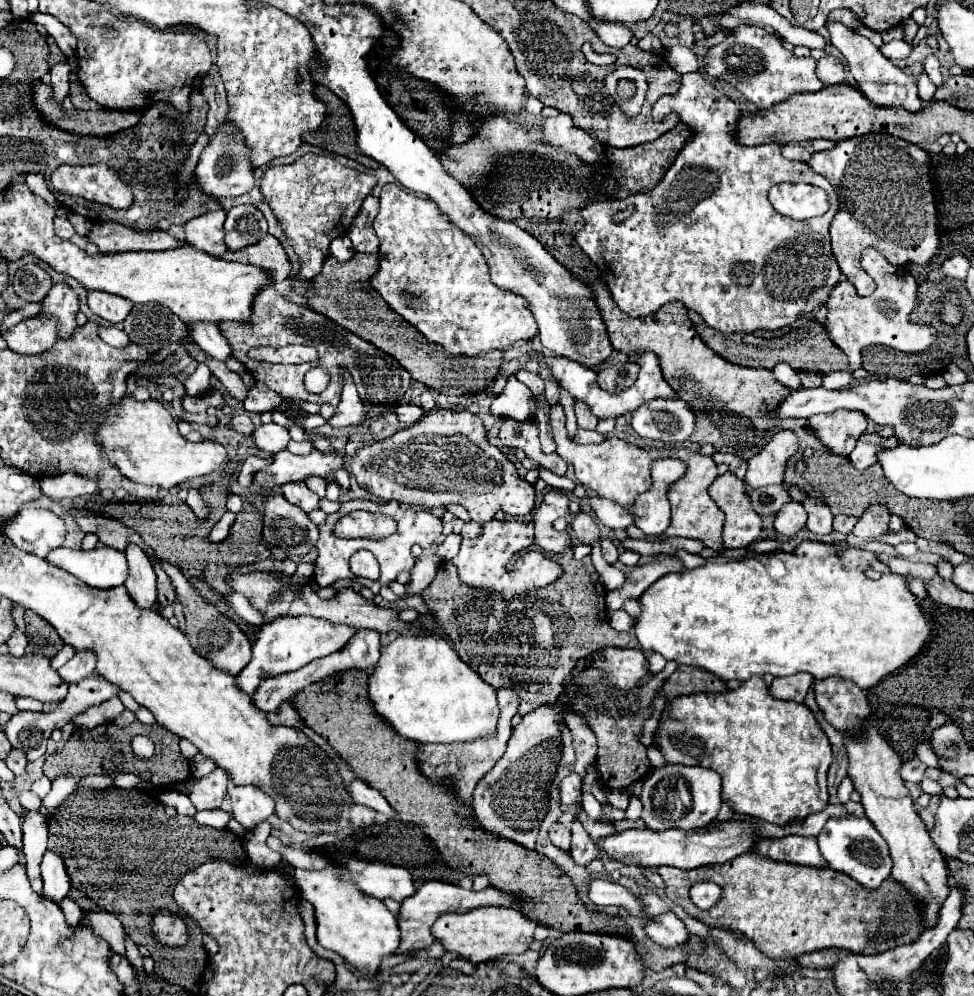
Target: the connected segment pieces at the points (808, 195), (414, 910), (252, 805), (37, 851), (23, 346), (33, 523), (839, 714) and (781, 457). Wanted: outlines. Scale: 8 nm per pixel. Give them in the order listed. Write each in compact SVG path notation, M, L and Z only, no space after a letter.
M776 184L768 192L770 204L784 216L794 220L808 220L822 216L828 210L828 194L812 184Z
M440 880L426 882L424 886L420 886L416 890L414 896L406 898L400 906L398 926L400 926L400 932L402 932L402 942L400 942L398 952L408 954L408 952L414 952L414 950L424 950L424 948L432 946L436 942L436 938L432 934L432 924L440 914L456 912L456 910L468 912L468 910L480 908L480 906L516 906L518 908L518 906L522 906L522 898L518 894L502 894L502 890L498 890L494 886L488 886L480 892L476 892L476 890L464 890L458 884L448 884L448 882L440 882Z
M238 786L232 790L232 816L250 834L260 822L274 814L274 800L256 786Z
M28 812L24 816L24 854L26 854L26 873L32 889L43 892L43 881L40 872L40 858L46 852L48 828L40 812Z
M58 282L58 284L52 286L48 296L44 298L44 306L42 306L42 312L38 314L38 318L24 320L24 322L16 324L14 328L10 328L8 332L4 332L2 336L14 352L20 352L20 354L46 352L48 348L52 348L52 344L58 338L68 338L72 334L72 330L76 328L76 318L74 316L76 316L78 308L80 308L78 294L66 282Z
M24 506L12 522L2 526L2 534L20 550L46 558L50 550L62 546L66 524L50 510Z
M814 680L814 694L820 710L840 732L856 732L870 716L870 704L866 700L866 694L850 680Z
M778 432L770 438L770 442L748 460L748 472L744 482L752 488L783 484L786 460L798 450L797 437L792 432Z

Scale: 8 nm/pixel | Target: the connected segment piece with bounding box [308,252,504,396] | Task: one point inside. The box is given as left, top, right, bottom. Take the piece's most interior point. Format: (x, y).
(341, 291)

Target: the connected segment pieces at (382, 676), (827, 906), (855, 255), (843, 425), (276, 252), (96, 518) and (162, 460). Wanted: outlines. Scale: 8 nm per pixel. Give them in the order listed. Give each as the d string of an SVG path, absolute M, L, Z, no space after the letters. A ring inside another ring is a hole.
M422 636L422 638L396 638L388 646L382 646L380 662L376 664L370 676L368 688L370 700L380 716L384 716L394 730L416 742L472 742L486 740L496 734L496 722L500 718L500 706L496 698L496 690L480 678L460 656L452 650L452 646L440 636Z
M752 852L740 854L724 864L702 866L694 870L678 870L678 868L662 866L658 868L658 874L666 882L666 896L678 906L682 906L690 916L702 920L704 924L714 924L720 928L732 926L734 930L740 930L768 958L782 958L782 960L800 958L802 954L810 954L826 948L850 950L852 954L878 954L894 946L912 944L924 932L922 904L900 882L894 882L892 876L888 878L888 882L882 882L882 886L876 892L870 892L870 890L862 890L862 886L858 886L858 882L854 882L852 878L846 878L846 874L834 872L830 868L804 868L794 864L780 864ZM700 880L710 880L724 888L720 902L710 910L696 908L688 898L690 888Z
M878 132L840 140L834 148L812 154L808 164L814 172L828 178L840 196L840 210L830 224L832 252L860 296L868 296L876 288L860 266L860 252L866 246L874 246L894 266L906 262L926 264L940 250L936 188L930 176L928 150Z
M838 410L810 418L810 426L830 454L848 456L856 446L856 438L866 432L868 422L858 410Z
M268 234L262 242L252 244L244 250L236 250L236 252L228 250L226 254L222 254L222 258L242 262L242 264L260 266L260 268L270 272L274 282L284 282L292 274L292 264L288 260L282 244L278 242L278 238L272 234Z
M86 514L86 516L80 516L76 518L78 526L82 528L82 532L94 532L98 534L100 542L110 546L110 548L116 548L116 550L126 550L126 546L130 542L136 542L138 546L144 546L148 548L142 538L132 530L128 528L126 524L114 520L114 518L102 518L102 514Z
M124 396L122 402L108 412L106 422L102 422L98 430L98 440L104 444L110 462L116 464L126 478L138 484L158 486L162 490L170 490L190 478L208 476L230 462L226 448L220 442L186 440L178 432L178 422L158 400L138 402Z

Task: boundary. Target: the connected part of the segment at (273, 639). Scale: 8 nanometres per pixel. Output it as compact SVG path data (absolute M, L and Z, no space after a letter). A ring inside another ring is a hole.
M306 616L278 618L270 624L264 624L264 626L260 626L260 630L256 634L250 664L240 674L236 674L238 688L244 694L252 696L254 690L258 690L258 686L262 684L262 680L274 678L276 674L298 670L316 658L332 654L332 652L340 650L342 644L348 638L352 638L354 634L356 634L356 630L350 626L338 626L338 624L330 624L326 620L320 620L320 618L306 618Z

